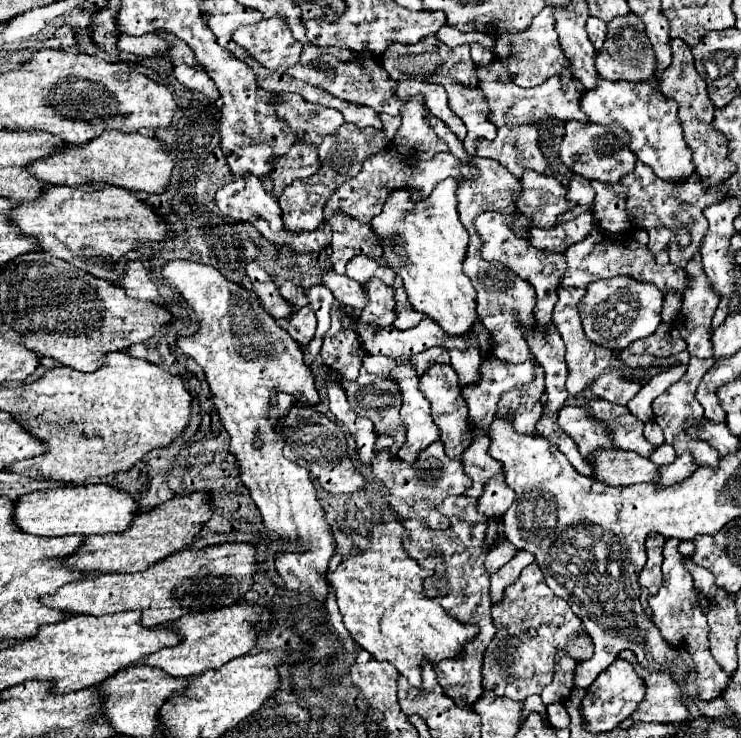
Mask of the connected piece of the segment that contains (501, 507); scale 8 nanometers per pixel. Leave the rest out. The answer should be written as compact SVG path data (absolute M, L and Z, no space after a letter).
M495 477L491 483L487 483L483 495L477 499L479 501L479 511L483 515L491 517L501 517L515 501L515 492L501 481L501 477Z

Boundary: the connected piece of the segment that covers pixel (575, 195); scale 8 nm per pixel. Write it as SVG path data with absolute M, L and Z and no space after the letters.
M571 175L571 183L569 183L569 191L567 191L567 199L571 199L577 205L591 205L595 199L595 191L589 185L587 179L579 177L579 175Z

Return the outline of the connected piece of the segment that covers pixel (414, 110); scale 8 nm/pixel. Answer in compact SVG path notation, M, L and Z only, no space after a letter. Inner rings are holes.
M423 95L411 97L401 107L401 127L393 137L393 147L403 155L431 159L441 151L449 151L447 143L433 131L429 109Z

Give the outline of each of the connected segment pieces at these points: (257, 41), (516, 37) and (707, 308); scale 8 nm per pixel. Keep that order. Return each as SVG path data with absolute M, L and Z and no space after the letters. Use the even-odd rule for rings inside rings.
M281 15L233 31L233 41L245 47L263 67L285 73L299 63L301 43L293 39Z
M545 7L531 23L529 31L523 33L509 33L501 35L495 45L497 59L509 69L509 73L515 77L515 83L521 87L535 87L545 83L549 77L559 75L567 83L571 79L571 61L561 49L559 35L555 31L555 15L553 7Z
M695 253L693 259L687 263L687 273L691 275L693 279L693 285L689 291L685 291L683 295L683 303L681 303L681 313L677 315L675 319L675 327L679 329L681 337L685 339L687 343L687 349L691 355L699 357L699 359L709 359L713 353L711 353L711 321L713 321L713 313L719 305L719 295L711 289L709 281L707 281L707 275L703 271L703 263L701 263L701 253Z

